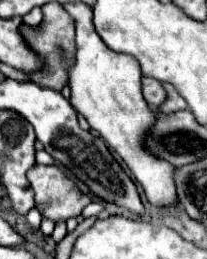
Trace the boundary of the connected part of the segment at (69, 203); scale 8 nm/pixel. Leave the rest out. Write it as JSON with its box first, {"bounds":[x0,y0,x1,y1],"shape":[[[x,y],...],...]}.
{"bounds":[28,165,92,223],"shape":[[[34,165],[28,181],[36,193],[36,209],[54,223],[78,217],[92,203],[92,197],[84,195],[58,165]]]}

